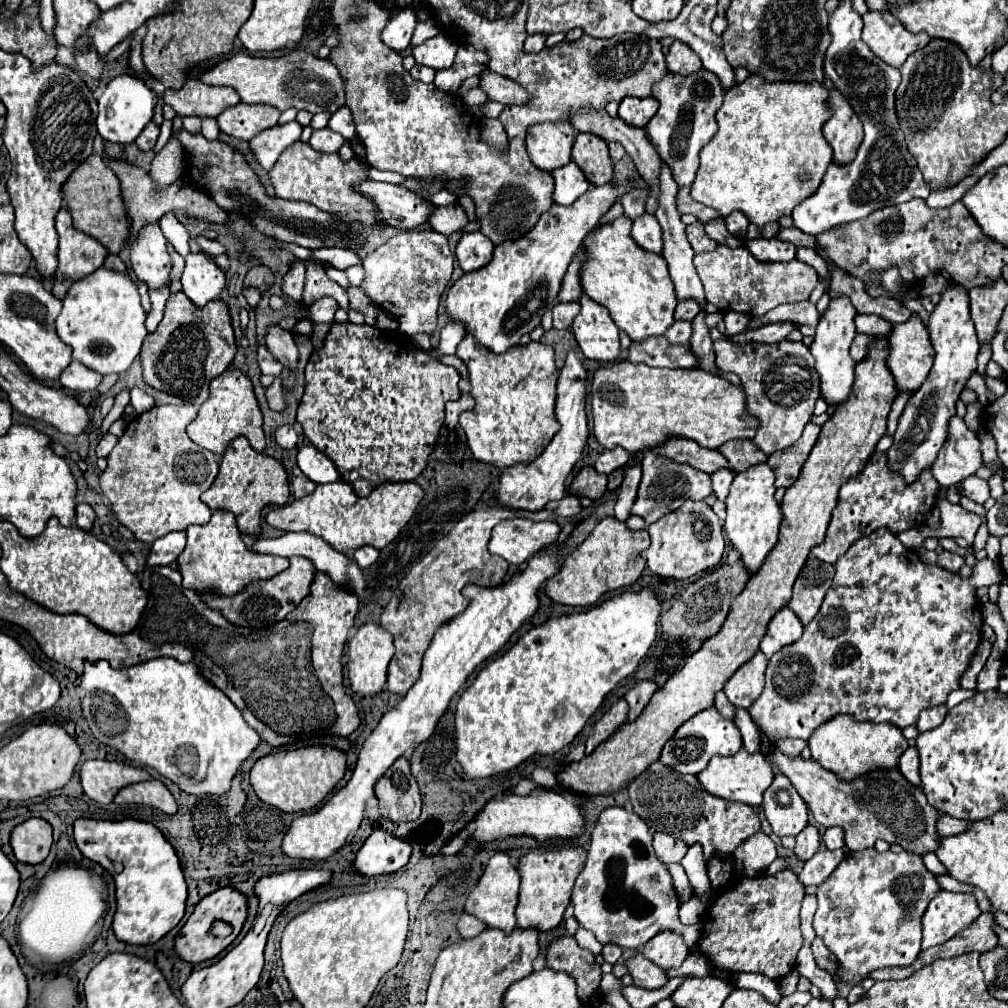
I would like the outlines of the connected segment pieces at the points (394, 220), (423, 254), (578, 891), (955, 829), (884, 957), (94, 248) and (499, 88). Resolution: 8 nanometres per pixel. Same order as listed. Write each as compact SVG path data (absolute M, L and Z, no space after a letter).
M364 179L354 183L354 191L370 197L376 217L390 227L414 229L426 223L428 215L434 211L432 205L426 205L426 199L400 185Z
M432 229L402 231L362 261L362 267L366 269L362 289L382 311L398 319L402 333L432 333L438 321L440 295L452 277L452 265L454 259L444 235Z
M608 807L600 813L600 819L592 831L586 865L572 889L572 905L574 917L578 919L580 927L592 931L602 945L614 943L620 945L622 949L636 949L642 947L646 941L650 941L650 937L654 937L662 929L678 929L678 933L682 933L683 940L688 945L696 945L702 933L700 923L686 927L678 921L678 897L674 893L670 873L654 857L650 829L636 813L624 807Z
M942 815L942 817L938 819L938 833L940 833L942 837L950 837L950 835L964 833L968 827L970 827L968 821L954 819L954 817L950 817L950 815Z
M876 849L852 851L834 869L834 873L818 885L818 911L814 915L814 931L824 939L824 945L838 959L836 977L844 983L858 985L872 971L884 967L908 967L920 953L922 939L922 915L928 903L942 891L936 877L924 867L922 859L914 853L878 853Z
M62 207L56 215L56 231L60 237L60 247L58 247L60 265L56 269L56 281L52 293L56 297L64 297L74 281L102 267L108 251L94 237L74 229L72 217L66 207Z
M488 69L482 71L480 87L486 91L490 101L498 101L504 105L526 105L530 101L530 93L524 87L498 73L490 73Z

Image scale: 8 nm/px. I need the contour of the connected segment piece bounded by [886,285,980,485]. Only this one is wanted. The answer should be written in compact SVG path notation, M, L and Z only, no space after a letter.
M952 285L942 293L942 301L936 305L930 315L928 331L930 343L934 347L934 367L930 369L928 379L922 383L918 393L914 393L898 421L894 433L894 443L886 451L888 469L902 475L904 483L910 485L918 481L922 471L930 469L936 461L940 447L948 437L948 421L956 415L956 401L964 389L968 377L976 371L976 355L980 349L978 339L974 337L974 323L970 321L970 297L960 285Z

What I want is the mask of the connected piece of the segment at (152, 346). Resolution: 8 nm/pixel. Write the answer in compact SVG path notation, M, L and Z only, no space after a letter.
M176 293L176 297L168 299L166 309L164 309L164 319L160 321L158 329L146 337L142 345L142 367L144 367L144 381L152 385L158 391L182 397L186 403L192 405L202 405L208 399L208 385L214 377L222 375L230 365L236 355L236 341L234 341L234 331L232 331L232 321L228 315L228 307L224 301L210 301L206 309L194 309L190 305L190 299L184 293Z

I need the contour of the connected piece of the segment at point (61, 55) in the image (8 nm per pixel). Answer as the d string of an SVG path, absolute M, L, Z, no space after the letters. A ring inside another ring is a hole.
M56 45L56 49L57 49L56 54L57 62L62 65L70 67L74 71L77 71L78 69L72 51L62 45Z

